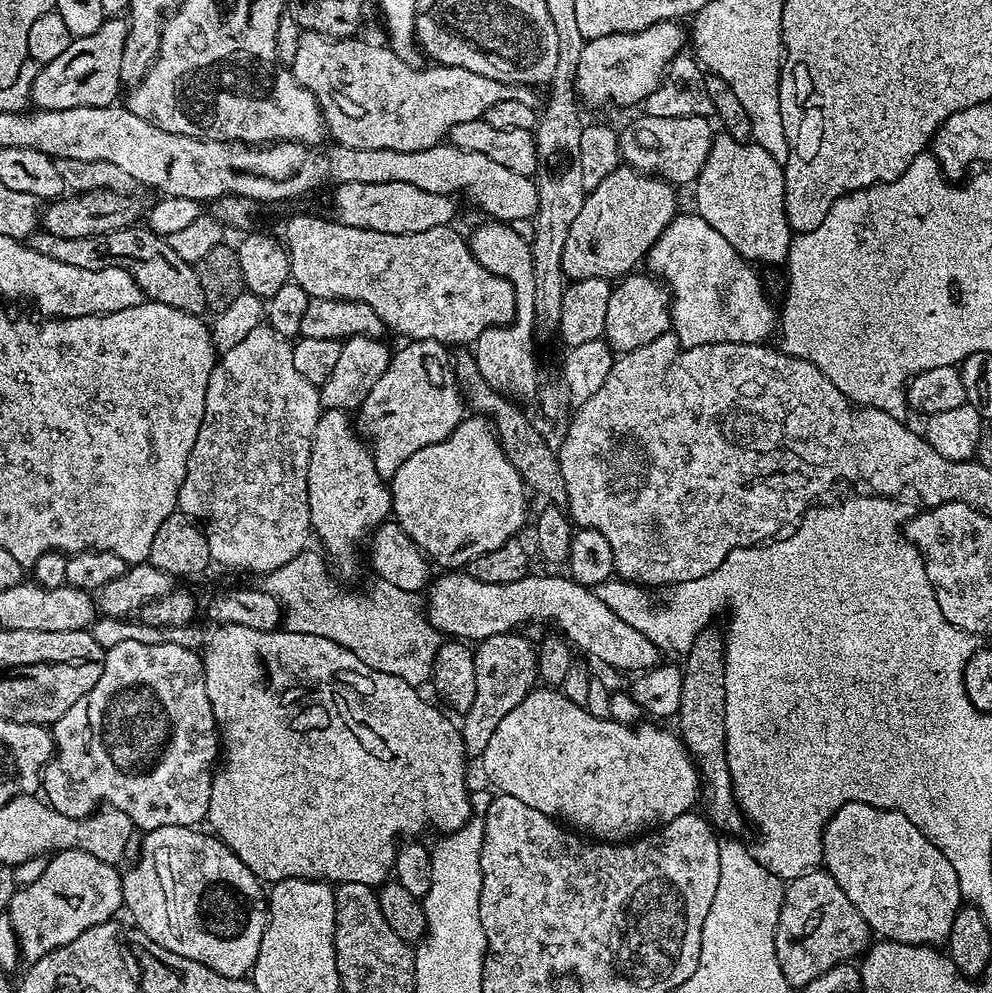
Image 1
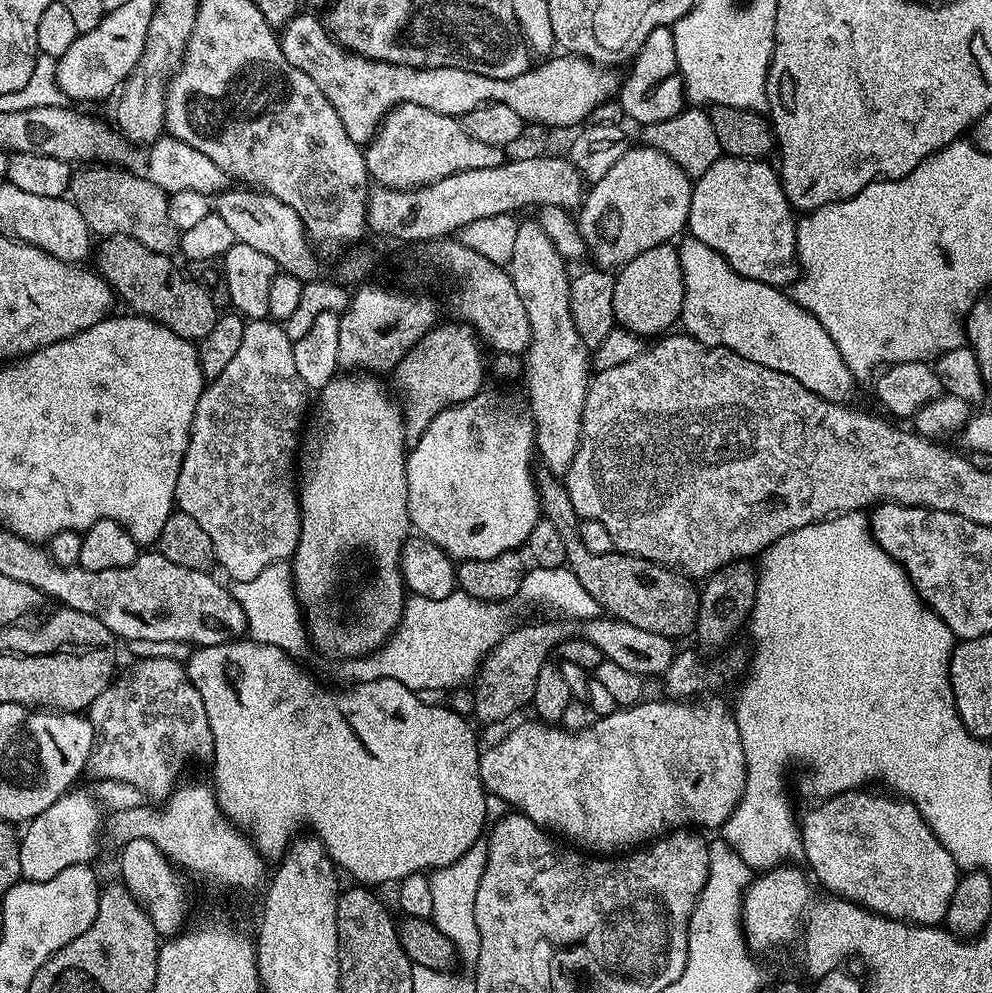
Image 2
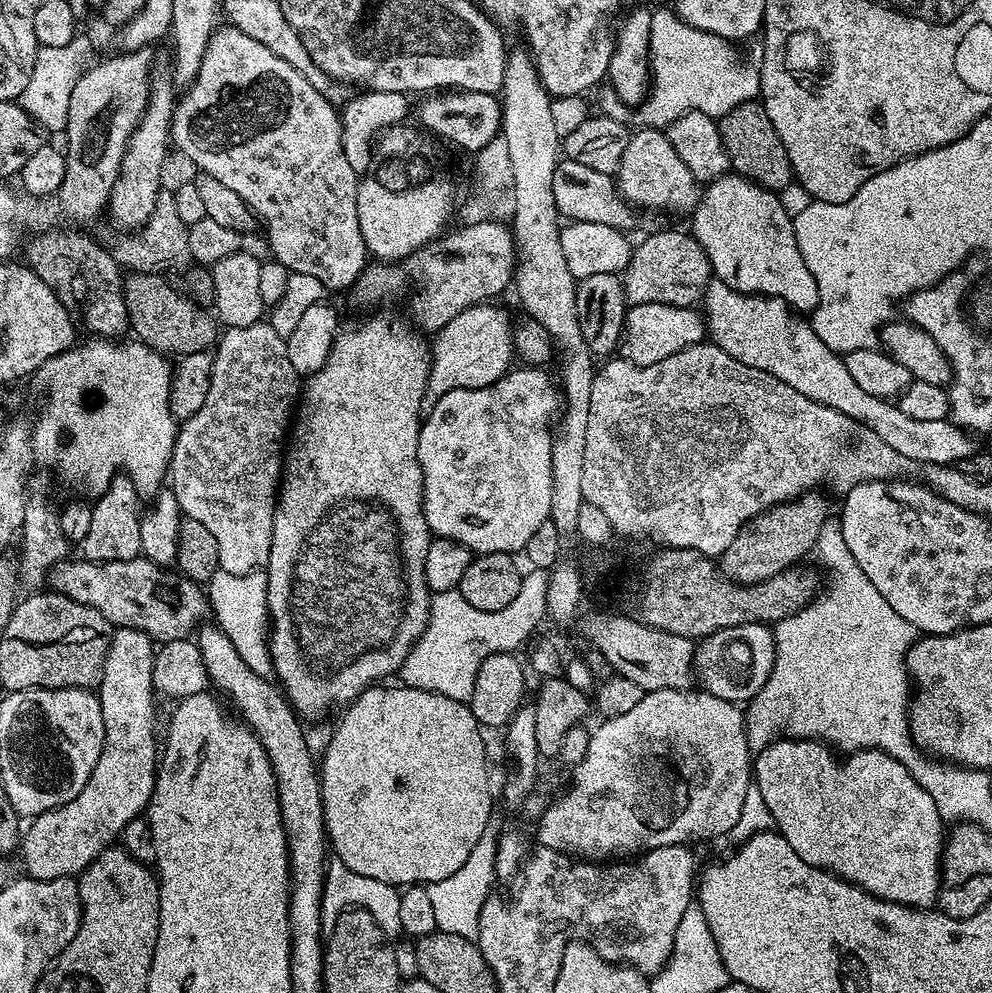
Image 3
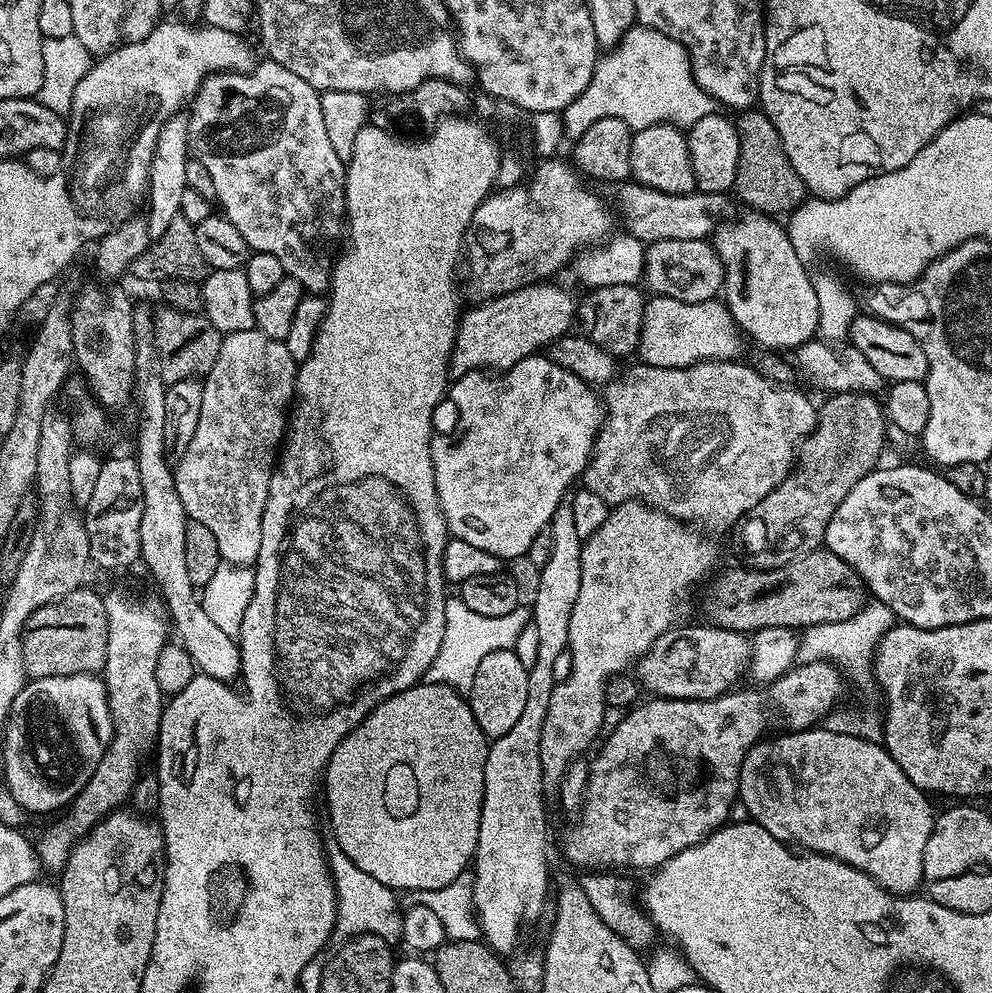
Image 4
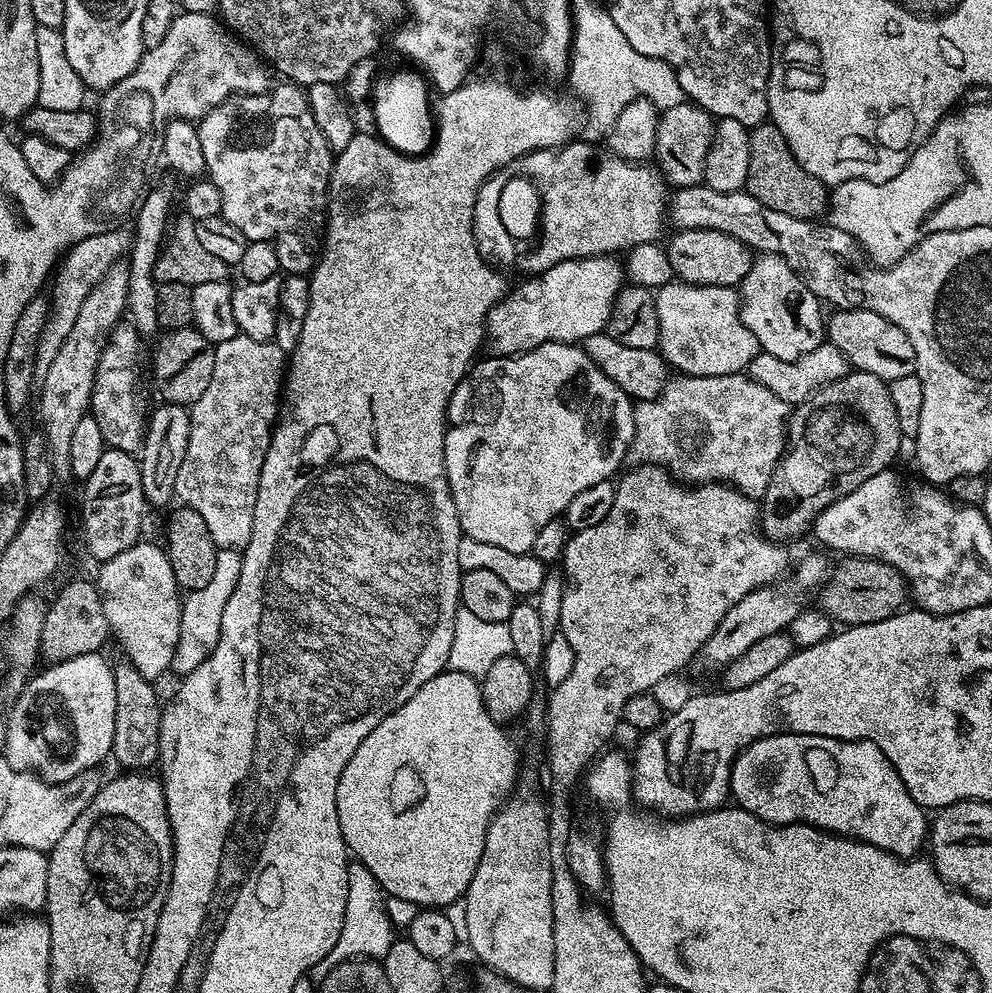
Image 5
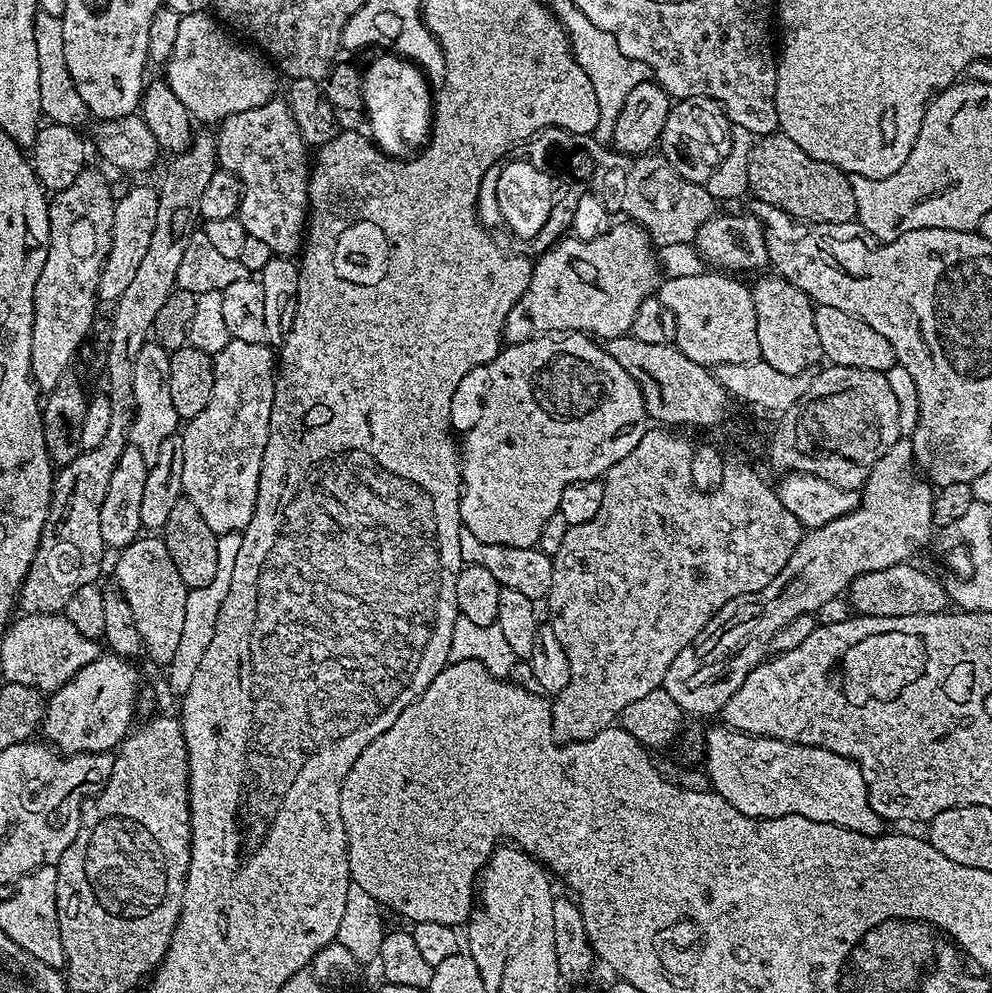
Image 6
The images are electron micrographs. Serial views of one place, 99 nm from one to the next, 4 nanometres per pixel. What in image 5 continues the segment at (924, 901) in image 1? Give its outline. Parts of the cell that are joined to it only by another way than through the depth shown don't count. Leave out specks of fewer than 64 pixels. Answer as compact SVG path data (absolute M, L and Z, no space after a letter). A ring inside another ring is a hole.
M781 731L775 736L764 736L737 753L732 762L728 774L728 787L730 796L739 807L745 808L750 814L754 814L759 820L764 820L767 824L808 824L811 828L820 828L824 832L834 832L838 836L847 836L853 840L861 840L863 844L876 846L889 852L891 856L897 858L912 858L926 840L926 820L924 824L925 809L916 804L910 798L905 786L898 778L888 759L878 750L878 746L872 740L839 740L838 738L826 738L825 736L803 736L797 732Z

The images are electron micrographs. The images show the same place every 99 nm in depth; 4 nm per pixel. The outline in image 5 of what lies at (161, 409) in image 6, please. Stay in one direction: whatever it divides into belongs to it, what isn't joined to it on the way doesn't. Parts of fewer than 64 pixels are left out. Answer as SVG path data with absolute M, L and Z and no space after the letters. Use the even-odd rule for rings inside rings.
M121 322L113 328L108 336L108 345L102 350L102 358L98 362L90 409L90 414L102 429L105 445L133 454L141 451L146 427L146 410L144 412L144 404L140 401L140 343L142 337L131 322Z

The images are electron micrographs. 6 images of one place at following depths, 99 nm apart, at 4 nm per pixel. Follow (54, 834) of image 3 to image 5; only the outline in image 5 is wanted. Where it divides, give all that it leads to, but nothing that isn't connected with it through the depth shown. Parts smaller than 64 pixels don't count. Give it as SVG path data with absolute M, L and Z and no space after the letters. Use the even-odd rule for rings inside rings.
M137 542L130 550L122 550L122 554L114 554L114 558L103 561L99 565L100 573L94 576L94 583L102 610L106 614L108 631L124 647L123 655L139 670L148 681L155 681L164 671L172 668L172 659L176 657L176 647L180 637L180 605L182 589L174 578L174 570L170 566L170 558L163 547L156 544Z

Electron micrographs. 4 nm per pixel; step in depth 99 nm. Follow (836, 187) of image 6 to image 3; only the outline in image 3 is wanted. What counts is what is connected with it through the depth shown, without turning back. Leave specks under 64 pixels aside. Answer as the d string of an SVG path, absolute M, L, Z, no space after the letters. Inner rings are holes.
M759 99L747 100L726 115L719 117L722 142L726 146L728 162L733 173L747 176L755 184L761 184L771 192L779 193L794 177L786 146L782 146L782 138L774 130L774 122L770 122L770 114L766 114L763 103Z

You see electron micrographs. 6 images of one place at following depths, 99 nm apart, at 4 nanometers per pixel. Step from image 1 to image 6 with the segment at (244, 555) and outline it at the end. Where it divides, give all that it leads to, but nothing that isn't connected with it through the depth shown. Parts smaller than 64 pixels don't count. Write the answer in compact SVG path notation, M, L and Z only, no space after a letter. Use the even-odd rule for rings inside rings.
M231 340L221 352L214 356L214 390L210 394L210 402L206 402L206 410L193 420L187 421L182 428L184 453L182 454L181 486L183 495L194 506L198 506L198 514L206 518L206 526L217 534L225 532L243 533L252 520L256 509L258 482L262 470L262 458L266 450L266 442L270 434L270 414L274 406L274 390L278 371L278 356L271 352L268 344L255 344Z

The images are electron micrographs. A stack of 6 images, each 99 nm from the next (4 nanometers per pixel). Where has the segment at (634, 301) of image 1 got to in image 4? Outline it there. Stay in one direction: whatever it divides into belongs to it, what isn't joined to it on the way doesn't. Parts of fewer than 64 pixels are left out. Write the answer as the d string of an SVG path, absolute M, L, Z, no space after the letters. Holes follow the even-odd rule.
M670 238L647 245L644 280L655 295L678 298L682 302L706 302L721 295L724 264L708 240Z

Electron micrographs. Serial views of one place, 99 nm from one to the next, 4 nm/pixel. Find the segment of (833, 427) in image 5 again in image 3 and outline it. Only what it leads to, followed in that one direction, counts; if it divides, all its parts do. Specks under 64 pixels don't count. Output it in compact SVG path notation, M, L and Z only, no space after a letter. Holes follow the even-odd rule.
M824 494L800 496L756 516L718 558L720 573L736 584L761 584L766 578L774 578L774 574L797 565L802 556L815 549L822 526L830 520L828 500L820 495Z

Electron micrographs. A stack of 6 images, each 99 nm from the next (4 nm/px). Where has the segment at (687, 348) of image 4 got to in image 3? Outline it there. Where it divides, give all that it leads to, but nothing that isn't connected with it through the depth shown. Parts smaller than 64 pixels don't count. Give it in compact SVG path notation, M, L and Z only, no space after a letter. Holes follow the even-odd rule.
M636 304L629 307L624 319L624 338L620 341L618 352L623 359L634 362L634 366L654 366L654 362L662 362L662 358L670 358L680 350L701 343L705 336L705 317L695 307Z

